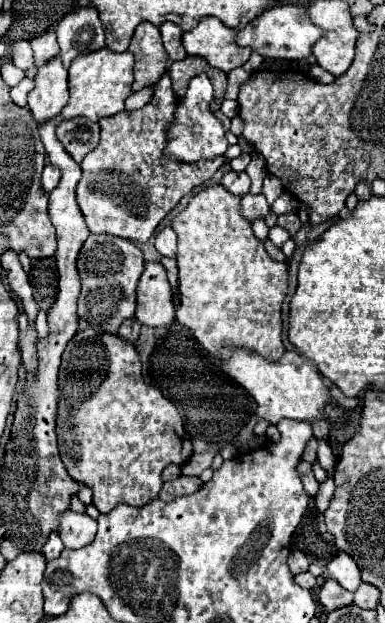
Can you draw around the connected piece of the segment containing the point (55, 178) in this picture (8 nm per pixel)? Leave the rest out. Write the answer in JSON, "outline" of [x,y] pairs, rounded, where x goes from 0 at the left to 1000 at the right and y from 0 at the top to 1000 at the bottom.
{"outline":[[[117,265],[112,271],[112,284],[106,284],[106,294],[112,294],[112,303],[117,307],[138,307],[158,291],[158,274],[143,268],[143,265]]]}

